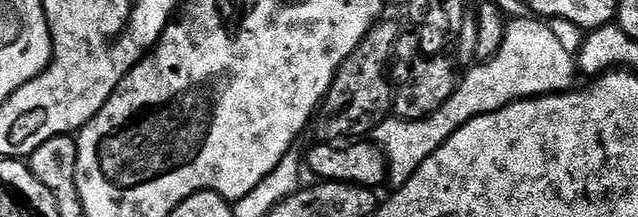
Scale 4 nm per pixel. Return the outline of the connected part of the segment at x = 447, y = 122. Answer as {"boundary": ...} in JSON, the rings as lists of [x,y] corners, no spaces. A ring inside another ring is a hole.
{"boundary":[[[517,19],[505,28],[498,53],[488,60],[472,66],[458,82],[457,90],[437,112],[423,120],[403,120],[395,115],[378,125],[371,134],[381,146],[389,167],[388,182],[401,188],[423,162],[439,149],[451,135],[472,118],[493,113],[514,100],[545,96],[549,93],[568,92],[575,75],[577,63],[574,56],[564,50],[556,30],[544,20]]]}

